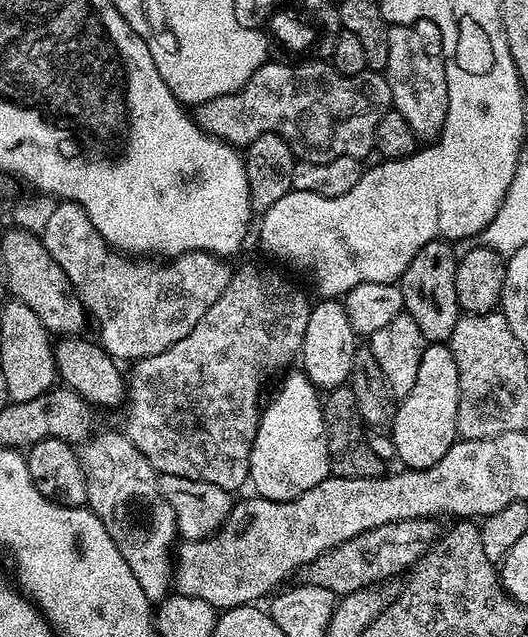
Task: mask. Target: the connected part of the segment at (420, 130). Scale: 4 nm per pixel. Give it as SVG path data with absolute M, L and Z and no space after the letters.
M418 19L415 23L395 23L388 33L388 65L384 72L388 81L388 89L390 90L390 101L393 110L400 113L400 117L404 117L404 121L408 121L408 125L412 125L412 133L419 141L433 141L438 138L444 125L444 117L448 117L448 81L446 80L446 66L442 60L442 40L438 37L438 26L427 19Z

